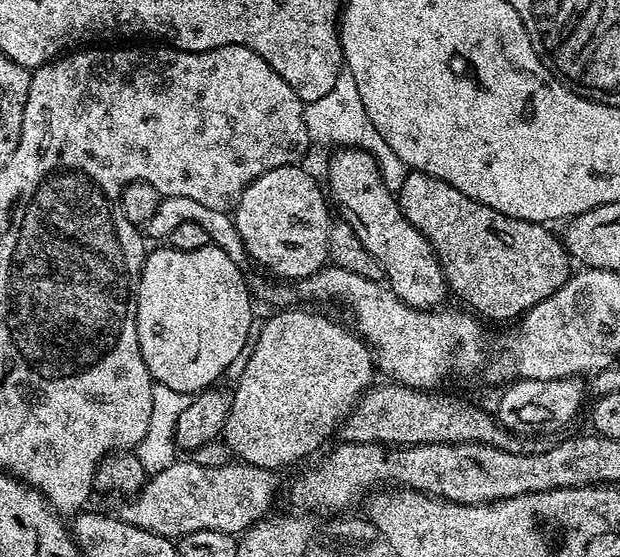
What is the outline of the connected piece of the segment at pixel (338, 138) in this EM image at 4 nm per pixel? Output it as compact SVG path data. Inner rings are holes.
M342 70L339 78L335 78L335 86L331 86L328 94L323 94L315 102L305 104L305 125L310 141L314 145L330 144L330 149L362 148L364 152L370 152L377 159L377 165L381 171L381 177L389 191L397 193L403 186L407 169L403 161L383 142L379 130L371 126L371 118L367 118L367 110L363 110L363 98L359 98L359 90L355 87L355 77L347 70Z

